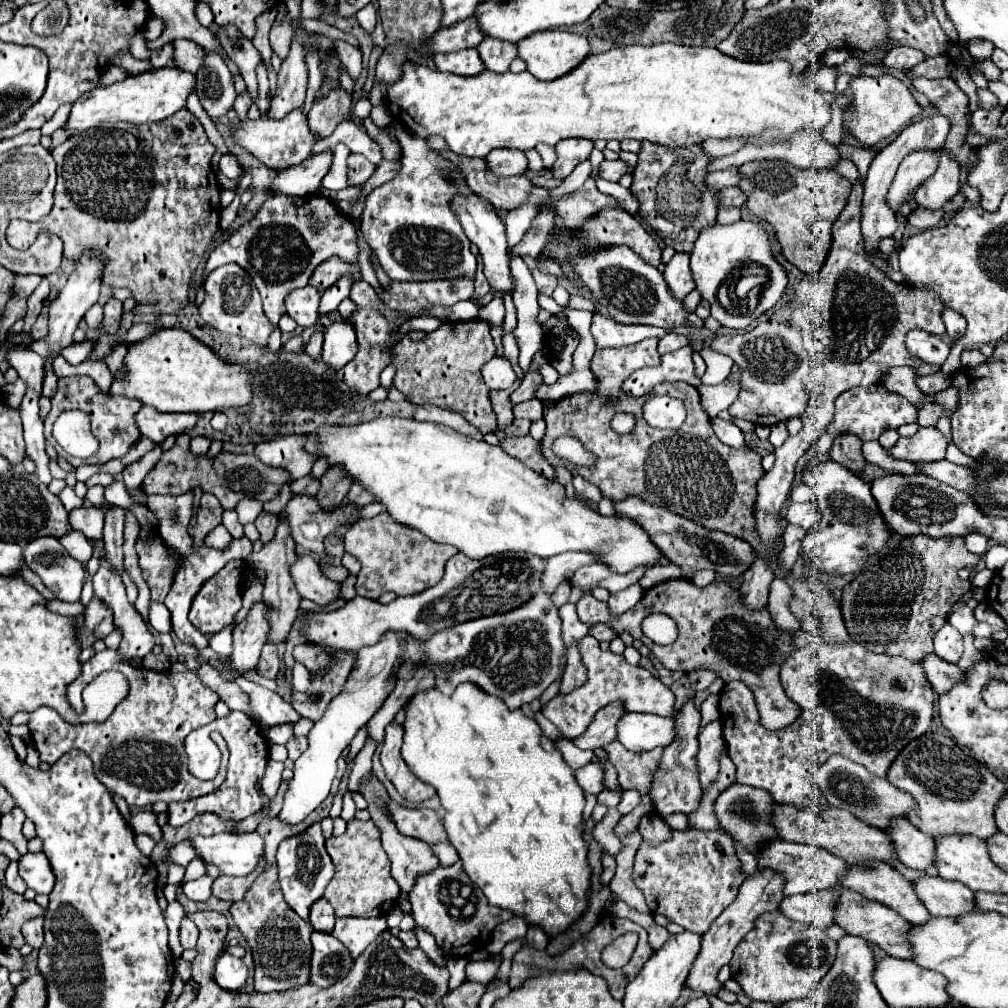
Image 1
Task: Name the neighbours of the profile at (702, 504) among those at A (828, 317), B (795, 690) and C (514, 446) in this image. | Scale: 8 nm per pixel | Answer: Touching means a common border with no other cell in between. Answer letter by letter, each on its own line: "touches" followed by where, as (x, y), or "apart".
A: touches (755, 513)
B: touches (832, 644)
C: touches (544, 455)

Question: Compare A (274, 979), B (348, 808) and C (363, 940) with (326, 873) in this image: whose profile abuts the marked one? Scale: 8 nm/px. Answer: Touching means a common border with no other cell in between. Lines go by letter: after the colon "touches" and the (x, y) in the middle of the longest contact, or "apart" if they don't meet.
A: touches (285, 898)
B: apart
C: apart

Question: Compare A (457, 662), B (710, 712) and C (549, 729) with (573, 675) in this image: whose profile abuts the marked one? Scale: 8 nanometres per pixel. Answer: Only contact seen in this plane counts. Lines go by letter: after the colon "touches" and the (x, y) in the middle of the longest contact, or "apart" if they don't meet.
A: touches (564, 670)
B: apart
C: apart

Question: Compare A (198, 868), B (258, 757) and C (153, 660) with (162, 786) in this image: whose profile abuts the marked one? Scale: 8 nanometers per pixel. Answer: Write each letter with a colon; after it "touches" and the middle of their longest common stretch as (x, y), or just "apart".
A: apart
B: touches (224, 777)
C: touches (154, 669)

